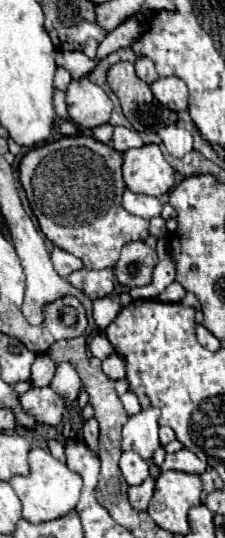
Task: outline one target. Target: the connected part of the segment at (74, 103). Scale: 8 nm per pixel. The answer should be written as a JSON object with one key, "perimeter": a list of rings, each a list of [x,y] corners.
{"perimeter":[[[87,77],[71,79],[67,91],[65,91],[67,111],[69,117],[87,129],[93,129],[97,125],[103,125],[111,117],[111,101],[107,93],[91,83]]]}

